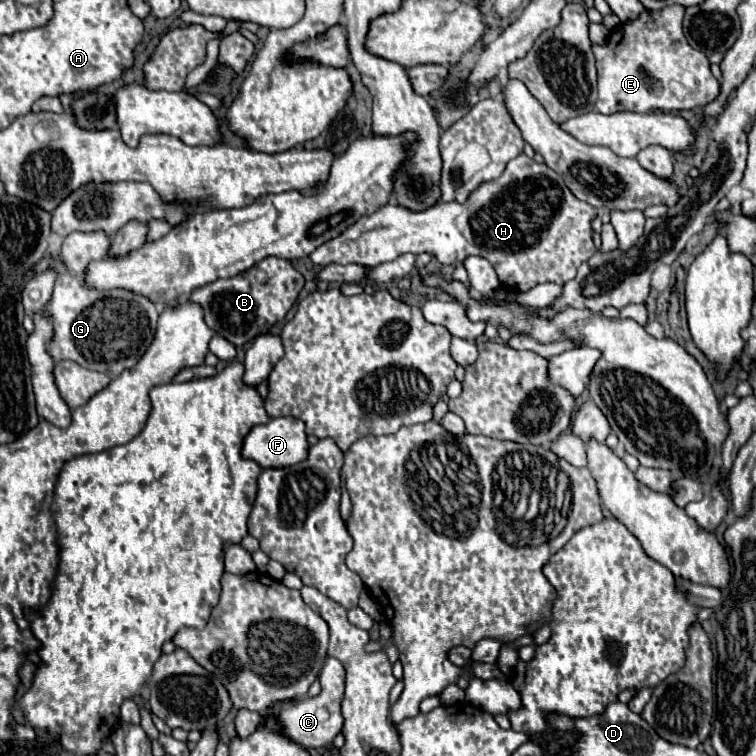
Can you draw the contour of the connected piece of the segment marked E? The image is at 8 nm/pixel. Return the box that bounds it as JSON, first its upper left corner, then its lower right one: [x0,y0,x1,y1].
[592,5,720,115]

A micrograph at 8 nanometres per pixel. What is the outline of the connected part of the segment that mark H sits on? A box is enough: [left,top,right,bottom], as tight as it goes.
[310,153,598,291]

